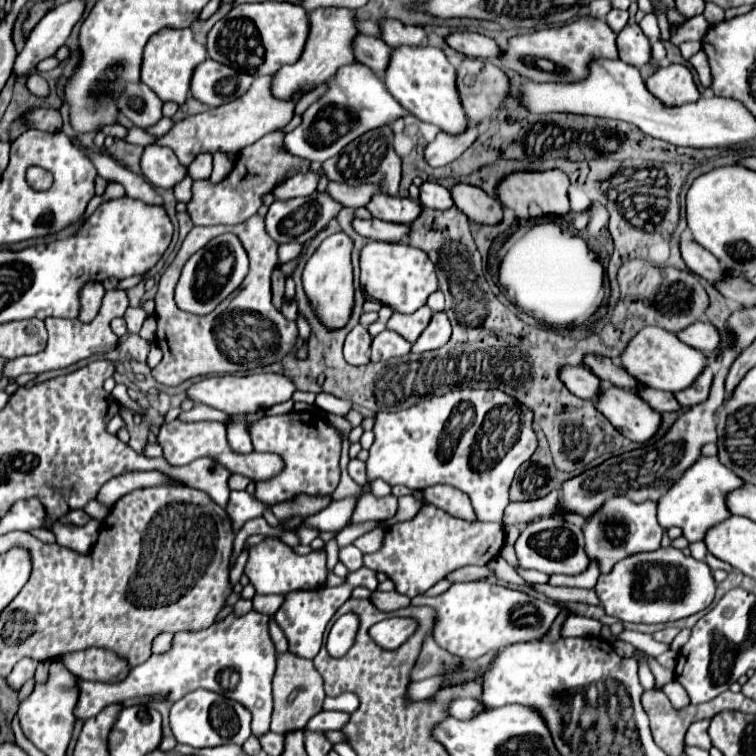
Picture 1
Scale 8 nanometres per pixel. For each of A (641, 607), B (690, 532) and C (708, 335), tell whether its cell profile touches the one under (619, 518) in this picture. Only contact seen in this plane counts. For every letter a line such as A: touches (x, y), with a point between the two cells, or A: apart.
A: touches (629, 555)
B: touches (657, 517)
C: apart

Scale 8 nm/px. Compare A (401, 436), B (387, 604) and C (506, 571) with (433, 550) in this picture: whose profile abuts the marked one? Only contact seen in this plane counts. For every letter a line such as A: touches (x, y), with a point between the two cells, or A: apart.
A: touches (491, 522)
B: touches (403, 594)
C: touches (491, 559)

